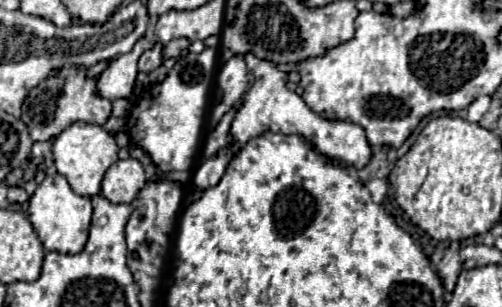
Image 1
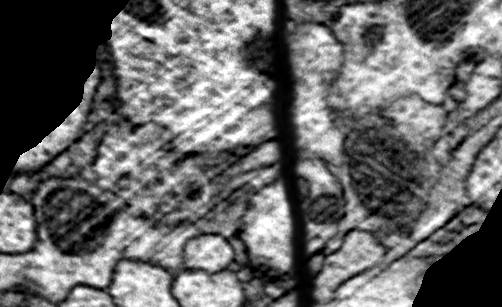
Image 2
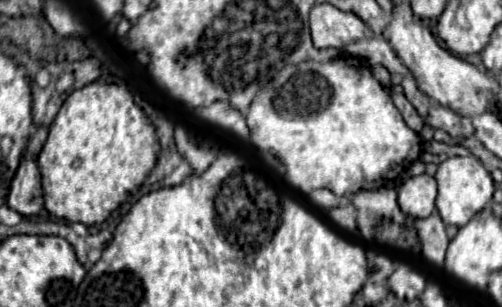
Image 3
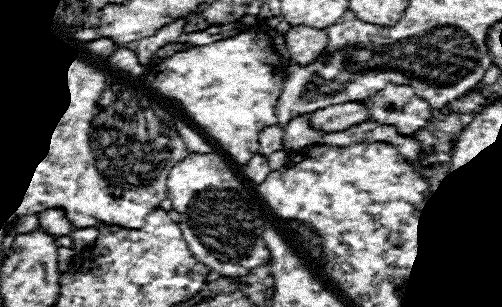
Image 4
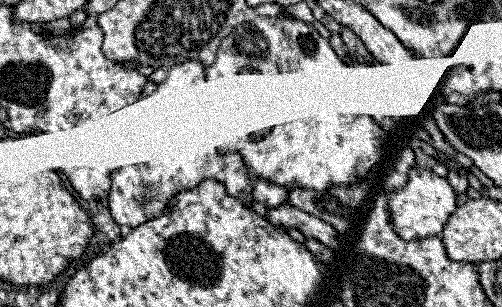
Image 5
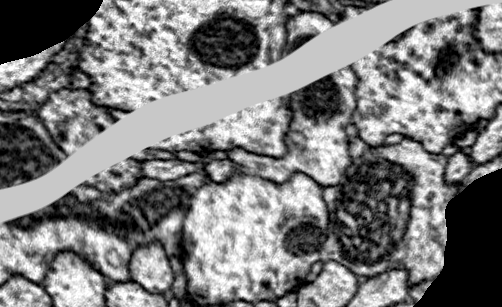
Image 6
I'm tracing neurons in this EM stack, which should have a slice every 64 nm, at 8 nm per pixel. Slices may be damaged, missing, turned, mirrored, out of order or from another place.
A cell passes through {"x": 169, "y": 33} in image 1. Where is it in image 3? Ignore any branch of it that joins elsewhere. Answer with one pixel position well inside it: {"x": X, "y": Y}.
{"x": 329, "y": 28}

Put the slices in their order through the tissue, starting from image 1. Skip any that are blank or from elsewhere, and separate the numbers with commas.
1, 2, 5, 6, 4, 3

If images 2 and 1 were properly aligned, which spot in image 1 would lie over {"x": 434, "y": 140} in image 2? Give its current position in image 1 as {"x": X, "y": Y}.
{"x": 326, "y": 1}

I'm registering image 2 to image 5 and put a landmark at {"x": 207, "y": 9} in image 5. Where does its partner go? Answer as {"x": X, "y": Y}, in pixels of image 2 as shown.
{"x": 379, "y": 193}

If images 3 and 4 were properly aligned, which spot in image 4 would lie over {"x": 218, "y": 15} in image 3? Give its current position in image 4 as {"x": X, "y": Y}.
{"x": 96, "y": 159}

